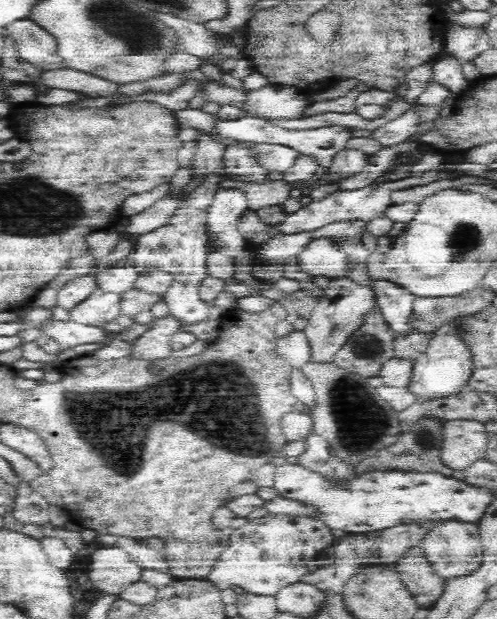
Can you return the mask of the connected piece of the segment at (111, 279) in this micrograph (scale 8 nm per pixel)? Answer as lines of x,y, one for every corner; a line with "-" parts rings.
127,254
117,262
101,268
95,275
101,290
124,293
134,288
140,274
132,254

